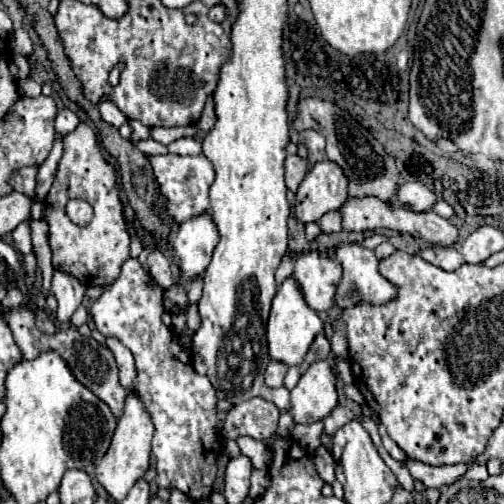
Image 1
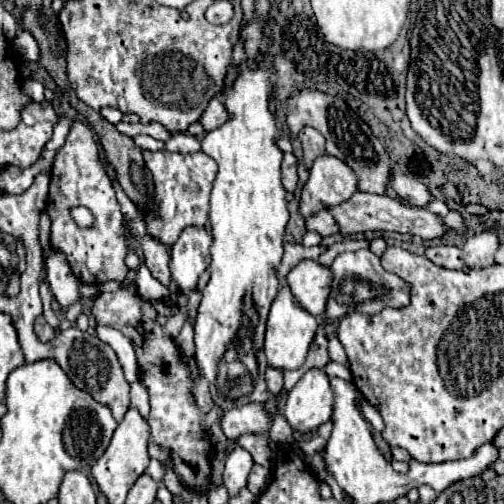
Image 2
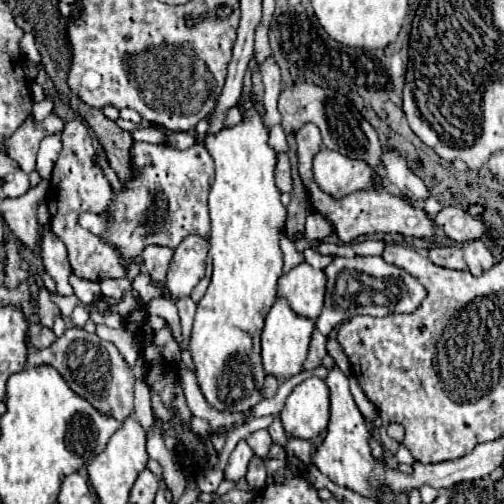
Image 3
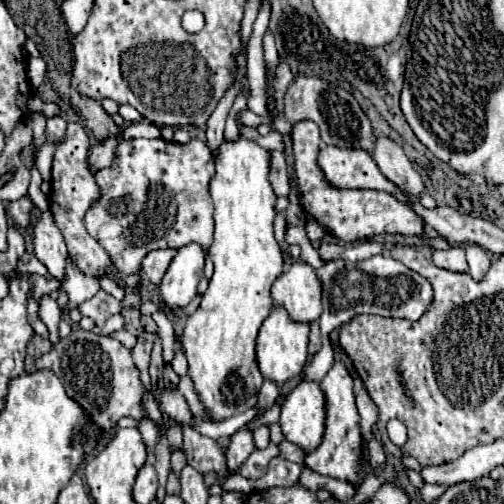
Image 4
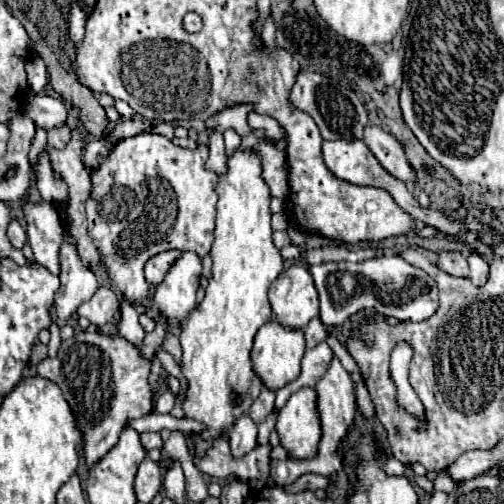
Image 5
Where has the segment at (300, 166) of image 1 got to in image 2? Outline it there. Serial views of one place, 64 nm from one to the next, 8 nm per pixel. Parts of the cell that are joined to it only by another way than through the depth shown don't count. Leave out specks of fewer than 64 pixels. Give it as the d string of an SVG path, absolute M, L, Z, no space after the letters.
M284 154L282 184L284 184L286 192L294 192L298 186L298 170L296 170L296 156L294 154Z

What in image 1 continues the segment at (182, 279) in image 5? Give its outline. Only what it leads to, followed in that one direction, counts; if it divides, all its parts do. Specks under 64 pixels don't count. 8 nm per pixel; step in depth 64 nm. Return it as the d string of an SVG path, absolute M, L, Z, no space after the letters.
M208 212L192 216L180 224L176 238L172 238L172 248L186 280L192 280L206 270L218 242L220 234Z

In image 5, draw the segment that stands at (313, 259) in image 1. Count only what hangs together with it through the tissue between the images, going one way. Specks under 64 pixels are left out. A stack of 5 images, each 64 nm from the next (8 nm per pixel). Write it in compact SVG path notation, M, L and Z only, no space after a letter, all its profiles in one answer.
M294 262L284 270L268 292L274 316L286 328L304 328L318 316L318 290L304 262Z

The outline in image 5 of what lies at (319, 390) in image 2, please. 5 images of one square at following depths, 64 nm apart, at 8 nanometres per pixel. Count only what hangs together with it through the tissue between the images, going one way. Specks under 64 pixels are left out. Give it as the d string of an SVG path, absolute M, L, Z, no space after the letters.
M308 386L290 396L278 414L276 430L280 444L294 458L312 458L318 452L322 428L318 414L318 394L314 388Z

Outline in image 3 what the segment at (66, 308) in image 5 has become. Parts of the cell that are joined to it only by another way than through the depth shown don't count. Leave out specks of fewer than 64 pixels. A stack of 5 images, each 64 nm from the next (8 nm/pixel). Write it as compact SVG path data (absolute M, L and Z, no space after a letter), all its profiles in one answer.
M72 274L72 288L74 288L74 294L80 298L80 302L84 302L84 304L90 304L96 298L100 298L100 286L96 282L82 280L74 274Z

